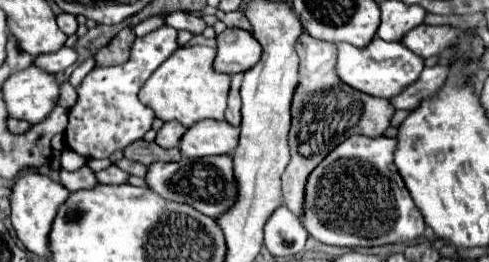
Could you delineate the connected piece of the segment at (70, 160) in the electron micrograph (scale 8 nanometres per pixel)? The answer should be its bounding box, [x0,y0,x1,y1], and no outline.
[60,149,86,171]

